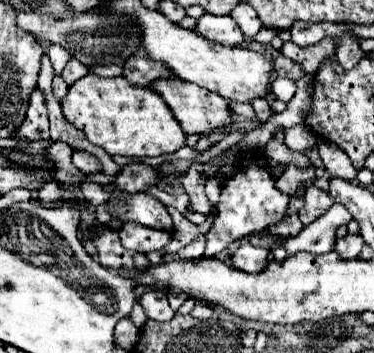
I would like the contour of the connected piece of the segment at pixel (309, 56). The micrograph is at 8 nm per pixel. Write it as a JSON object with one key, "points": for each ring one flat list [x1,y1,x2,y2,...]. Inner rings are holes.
{"points":[[325,38,321,40,319,44,313,44,313,46,297,46,293,42,285,42,283,48,281,48,281,54,285,54,287,58,299,62,307,74,315,74,315,70,319,70,319,66,331,58,335,52,335,42,331,38]]}

